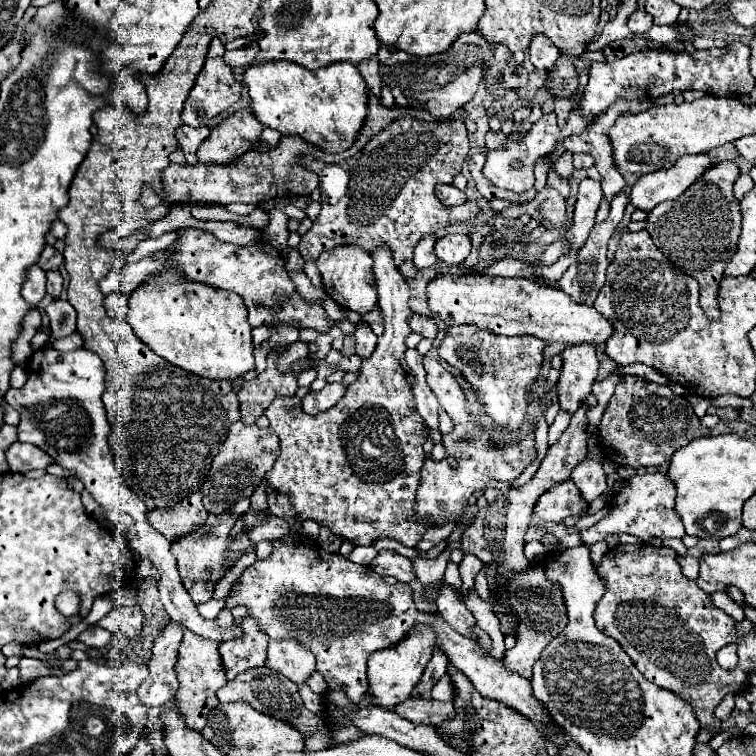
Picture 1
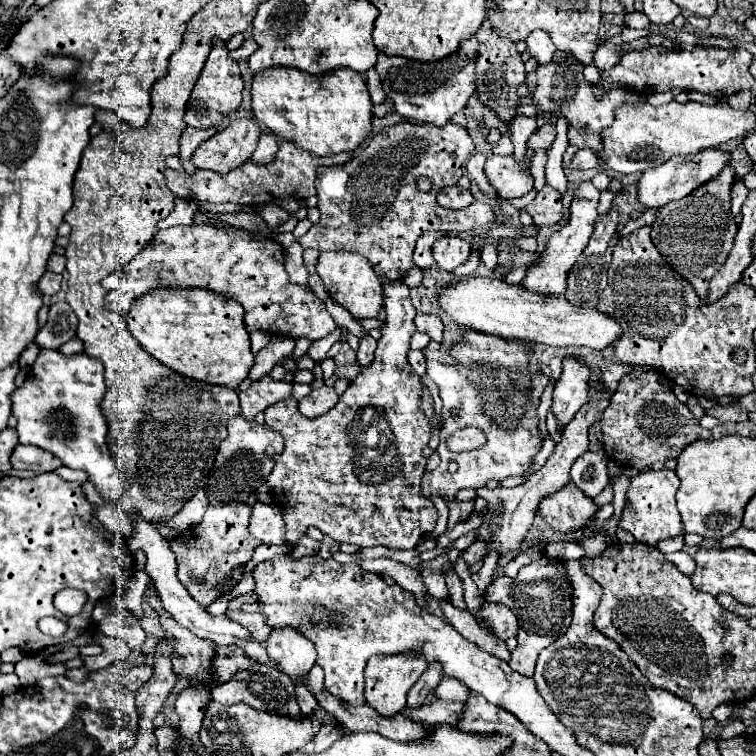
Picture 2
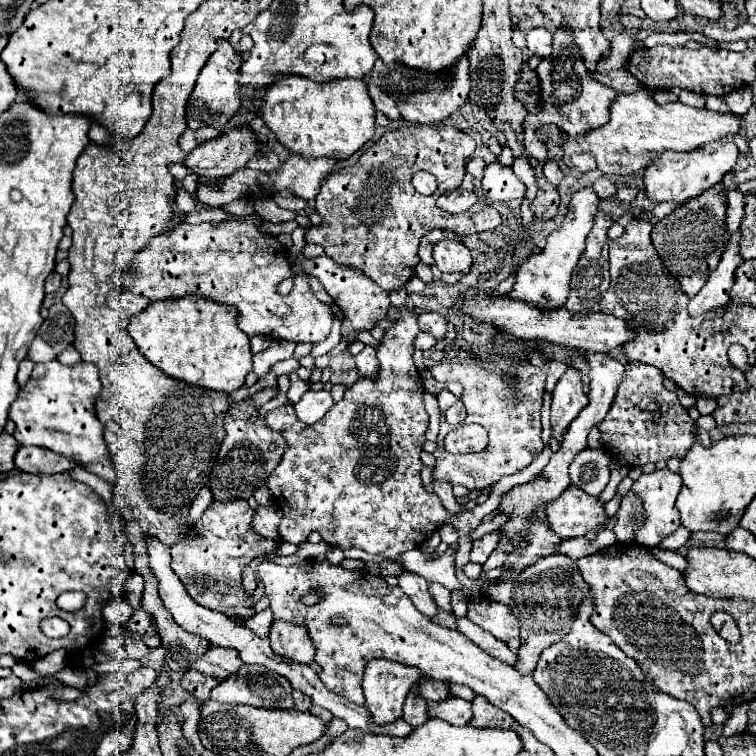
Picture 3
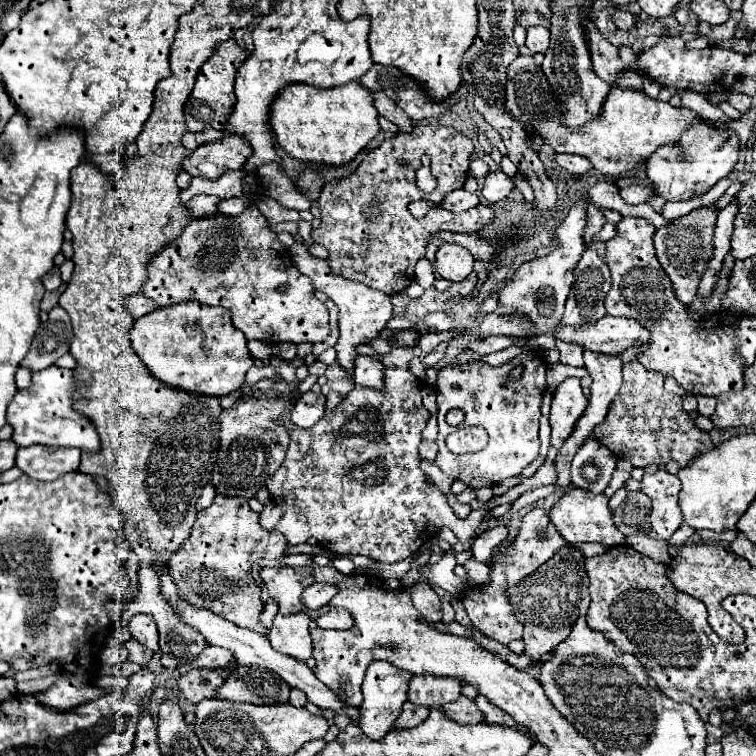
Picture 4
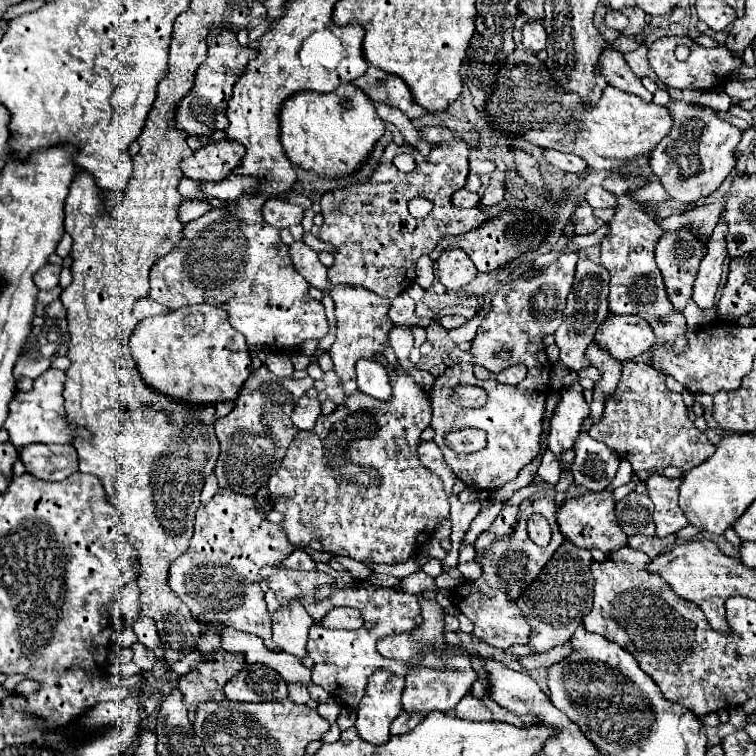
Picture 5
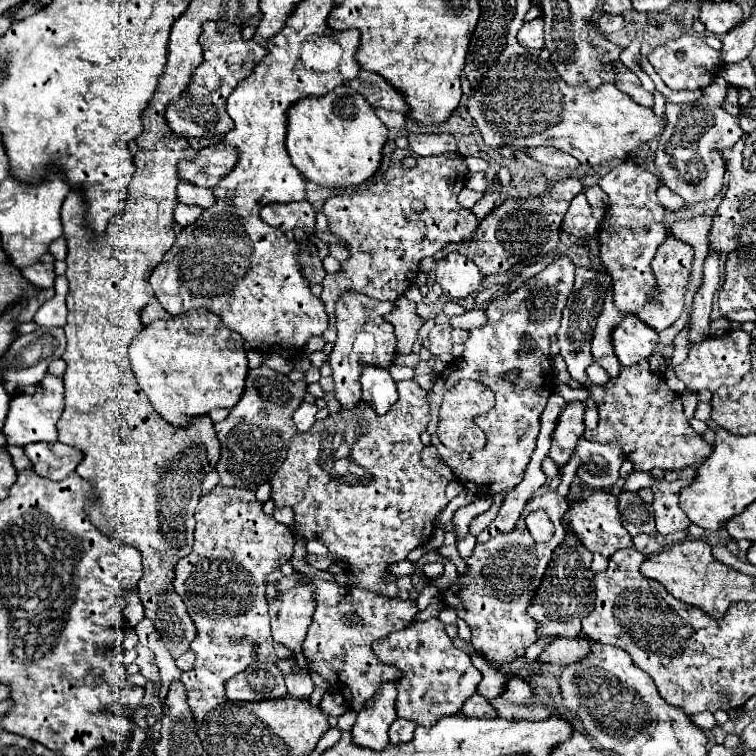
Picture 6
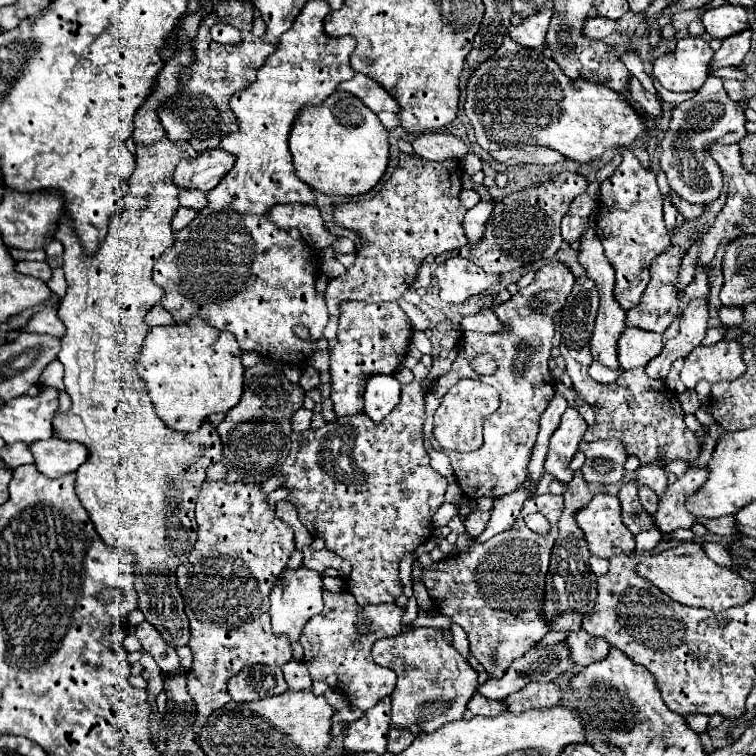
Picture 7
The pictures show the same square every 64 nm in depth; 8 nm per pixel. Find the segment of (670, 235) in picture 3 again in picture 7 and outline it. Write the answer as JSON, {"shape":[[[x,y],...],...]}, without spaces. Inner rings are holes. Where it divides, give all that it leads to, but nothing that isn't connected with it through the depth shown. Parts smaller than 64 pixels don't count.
{"shape":[[[670,246],[668,252],[664,252],[664,256],[658,256],[652,266],[650,266],[650,282],[638,302],[638,306],[630,308],[626,312],[626,326],[634,326],[640,330],[648,330],[648,332],[658,332],[662,334],[678,316],[678,294],[676,294],[676,276],[680,270],[680,262],[684,258],[684,252],[676,246]]]}

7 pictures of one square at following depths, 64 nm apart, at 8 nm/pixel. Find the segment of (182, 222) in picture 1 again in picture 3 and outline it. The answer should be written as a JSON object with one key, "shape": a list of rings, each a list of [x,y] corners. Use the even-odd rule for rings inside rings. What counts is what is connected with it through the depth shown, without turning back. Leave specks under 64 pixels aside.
{"shape":[[[180,188],[178,194],[180,194],[180,210],[182,210],[184,214],[188,214],[190,210],[196,208],[196,204],[194,204],[194,200],[192,200],[192,192],[188,192],[186,188]]]}

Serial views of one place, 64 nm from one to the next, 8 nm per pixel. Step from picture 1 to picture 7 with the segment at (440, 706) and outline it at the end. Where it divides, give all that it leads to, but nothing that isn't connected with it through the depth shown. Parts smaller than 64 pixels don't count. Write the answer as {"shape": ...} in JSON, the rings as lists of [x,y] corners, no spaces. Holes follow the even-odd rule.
{"shape":[[[474,694],[472,700],[468,702],[468,710],[476,716],[498,716],[500,712],[504,712],[508,708],[506,700],[490,700],[486,696],[480,696],[480,694]]]}

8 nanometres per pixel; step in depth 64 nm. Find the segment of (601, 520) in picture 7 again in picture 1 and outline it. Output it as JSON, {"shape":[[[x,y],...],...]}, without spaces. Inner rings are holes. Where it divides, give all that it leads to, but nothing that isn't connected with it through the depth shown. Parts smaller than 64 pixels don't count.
{"shape":[[[566,480],[540,496],[534,514],[544,522],[562,524],[568,516],[584,514],[586,510],[588,510],[588,502],[582,498],[576,484],[572,480]]]}

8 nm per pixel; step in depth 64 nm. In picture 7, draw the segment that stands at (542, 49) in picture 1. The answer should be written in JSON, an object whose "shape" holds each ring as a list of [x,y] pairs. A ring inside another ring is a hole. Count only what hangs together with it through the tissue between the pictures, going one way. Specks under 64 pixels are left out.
{"shape":[[[552,10],[524,18],[518,26],[514,24],[508,26],[508,36],[524,48],[538,48],[546,40],[550,18],[552,18]]]}

